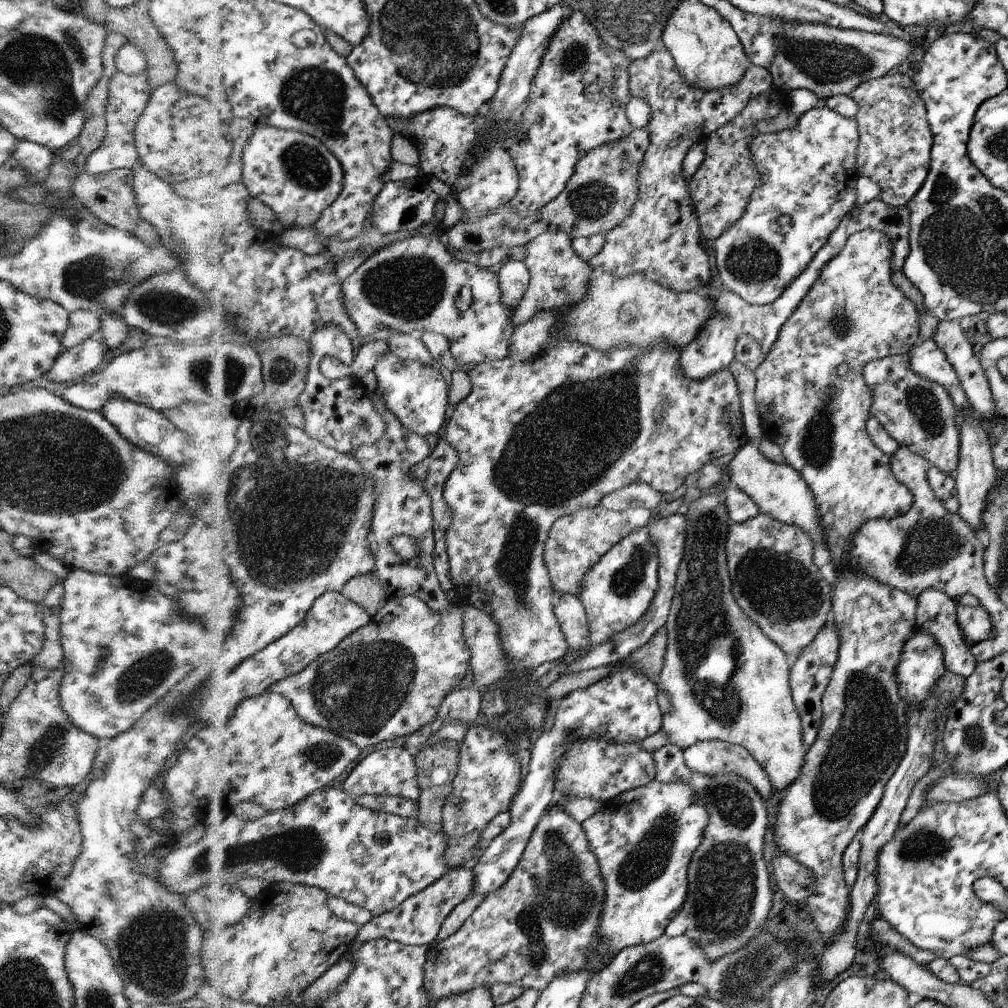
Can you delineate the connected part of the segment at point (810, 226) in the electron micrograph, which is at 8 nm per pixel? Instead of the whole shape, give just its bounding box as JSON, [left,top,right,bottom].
[714,103,858,304]

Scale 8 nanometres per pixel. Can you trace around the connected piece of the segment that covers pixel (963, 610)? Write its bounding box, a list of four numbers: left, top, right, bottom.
[956,602,992,647]

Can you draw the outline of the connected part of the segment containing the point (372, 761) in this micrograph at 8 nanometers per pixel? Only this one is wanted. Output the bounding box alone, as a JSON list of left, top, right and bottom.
[343,745,423,804]

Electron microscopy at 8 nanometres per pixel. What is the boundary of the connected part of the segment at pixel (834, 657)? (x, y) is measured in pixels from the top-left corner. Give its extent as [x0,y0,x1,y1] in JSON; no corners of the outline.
[791,623,839,749]

